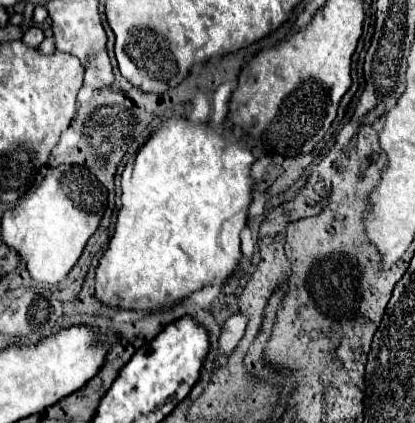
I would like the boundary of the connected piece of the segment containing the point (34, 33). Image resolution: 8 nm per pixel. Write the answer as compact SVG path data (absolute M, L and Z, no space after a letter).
M33 26L23 35L22 41L30 47L38 47L44 38L43 31L39 27Z

